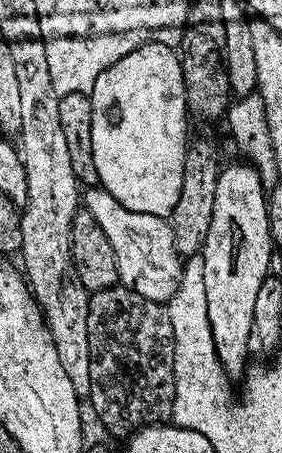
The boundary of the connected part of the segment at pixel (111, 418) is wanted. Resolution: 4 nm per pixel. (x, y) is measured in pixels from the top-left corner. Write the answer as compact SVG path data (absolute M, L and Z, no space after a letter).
M114 285L105 290L91 291L88 300L88 315L86 316L86 332L90 340L90 392L87 394L87 401L92 401L92 410L100 417L100 422L112 434L124 434L131 436L146 426L164 424L172 417L172 405L176 395L176 381L174 380L174 328L170 324L167 305L146 300L146 296L138 296L138 292L128 290L122 285Z

